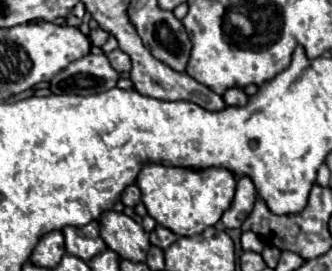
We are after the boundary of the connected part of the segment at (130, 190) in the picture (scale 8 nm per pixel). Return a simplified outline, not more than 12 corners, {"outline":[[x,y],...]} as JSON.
{"outline":[[132,184],[122,192],[124,206],[140,202],[140,188]]}

